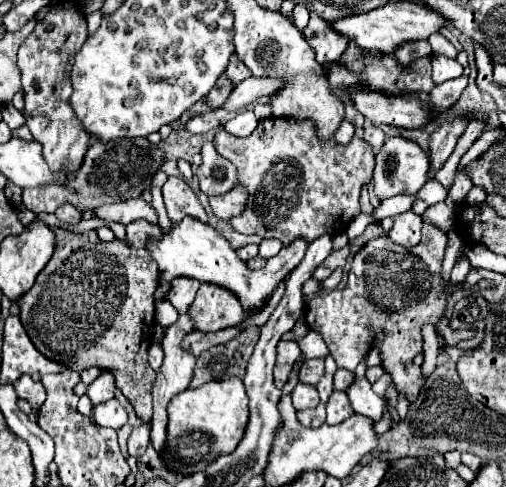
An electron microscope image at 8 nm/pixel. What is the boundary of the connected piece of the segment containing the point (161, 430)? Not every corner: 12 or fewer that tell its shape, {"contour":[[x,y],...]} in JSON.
{"contour":[[188,315],[168,327],[164,363],[152,387],[152,445],[164,451],[168,403],[192,381],[196,357],[180,341],[194,329]]}

